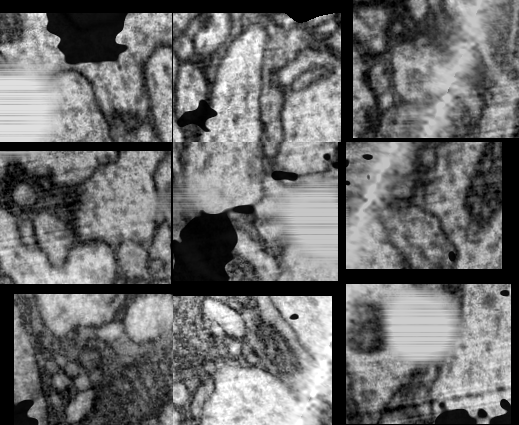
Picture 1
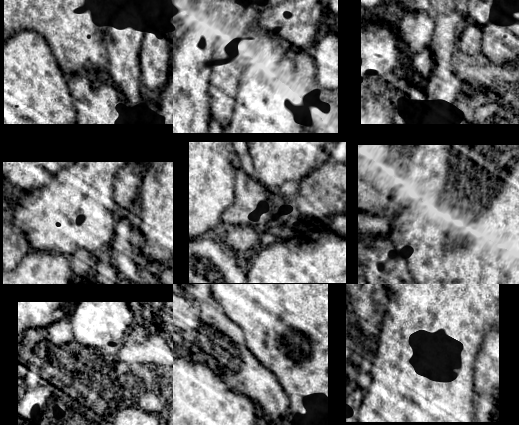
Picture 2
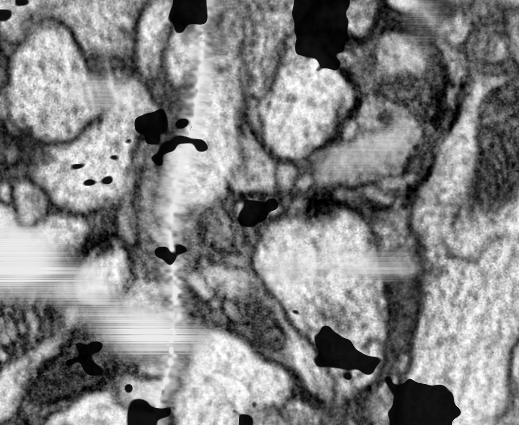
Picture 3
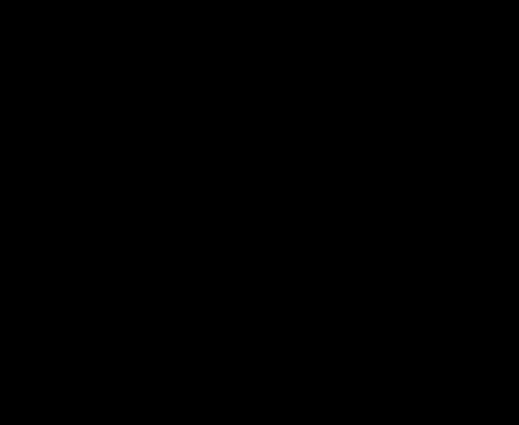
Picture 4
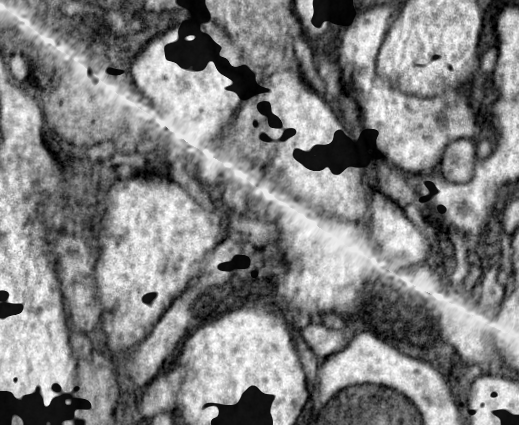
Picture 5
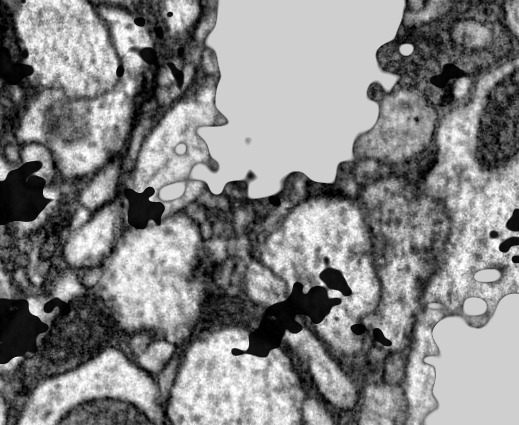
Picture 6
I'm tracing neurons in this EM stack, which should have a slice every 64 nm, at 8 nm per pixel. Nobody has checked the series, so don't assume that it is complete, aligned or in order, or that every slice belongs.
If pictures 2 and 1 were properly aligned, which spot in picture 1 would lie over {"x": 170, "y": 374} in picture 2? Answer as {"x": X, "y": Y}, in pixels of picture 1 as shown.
{"x": 194, "y": 367}

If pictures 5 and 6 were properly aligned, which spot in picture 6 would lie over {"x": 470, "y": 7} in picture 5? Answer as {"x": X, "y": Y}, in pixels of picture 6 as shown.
{"x": 26, "y": 11}

